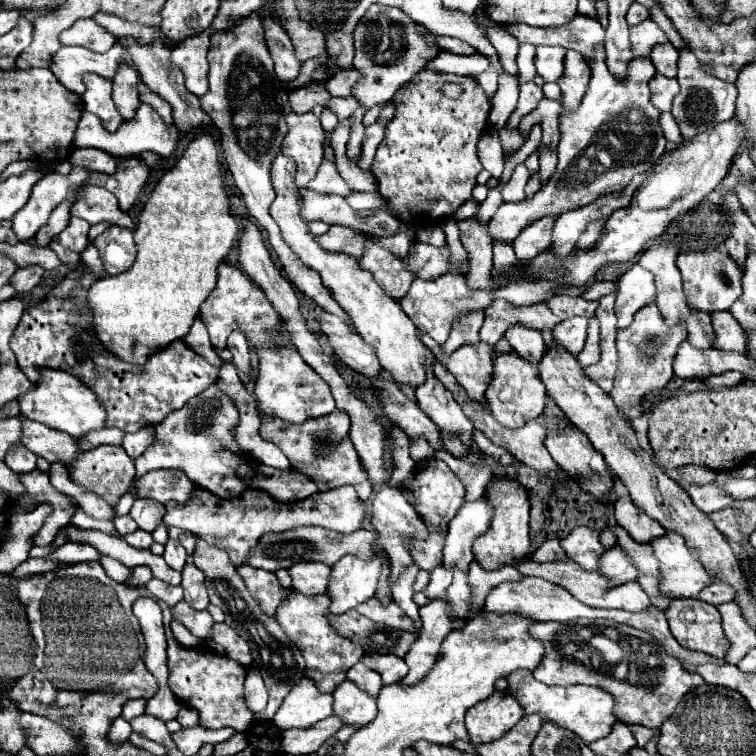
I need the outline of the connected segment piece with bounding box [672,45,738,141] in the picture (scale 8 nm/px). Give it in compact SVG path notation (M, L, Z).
M684 45L680 49L680 59L678 59L678 83L680 83L680 93L672 101L672 115L680 127L682 139L690 141L694 135L712 129L714 125L730 119L734 115L734 101L736 101L736 87L728 81L722 81L718 77L712 77L698 61L694 49L690 45Z

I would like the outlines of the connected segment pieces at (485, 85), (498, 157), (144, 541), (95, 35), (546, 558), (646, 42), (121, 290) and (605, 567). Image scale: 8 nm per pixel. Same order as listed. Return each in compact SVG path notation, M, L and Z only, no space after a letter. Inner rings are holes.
M490 63L490 69L484 71L484 73L480 73L480 75L476 77L476 81L482 85L482 89L486 91L486 95L492 97L492 95L496 93L496 89L498 89L498 71L496 71L494 65Z
M486 131L478 141L478 157L485 170L492 177L500 178L504 170L504 153L500 145L500 137L496 131Z
M136 529L134 533L130 533L130 535L126 535L124 537L128 543L132 543L134 547L142 547L142 549L148 549L152 543L154 543L154 539L152 539L152 535L148 535L148 533L144 533L142 529Z
M78 19L70 29L60 35L62 45L80 45L96 53L106 53L114 45L112 33L108 33L94 19Z
M554 537L554 539L546 539L532 555L532 561L536 563L550 563L550 561L568 561L564 549L560 547L560 539Z
M644 19L640 25L630 27L630 37L632 37L632 51L636 53L636 57L648 57L654 45L668 41L666 33L662 33L652 19Z
M210 133L198 135L180 161L156 183L138 217L134 239L138 247L134 265L120 275L106 275L96 281L88 291L88 305L94 311L94 331L100 341L122 361L142 365L148 359L148 353L162 349L174 339L182 339L190 331L200 303L216 285L218 265L240 239L240 221L230 213L230 197L224 187L220 153L216 139Z
M614 545L612 549L608 549L608 553L604 553L604 561L600 561L598 569L602 573L608 573L612 581L636 581L640 575L638 567L630 561L620 545Z

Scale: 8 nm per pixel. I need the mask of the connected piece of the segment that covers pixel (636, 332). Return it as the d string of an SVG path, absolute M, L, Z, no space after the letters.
M652 301L634 315L634 321L628 329L618 331L616 345L618 345L620 361L610 397L616 401L620 413L630 421L632 417L642 415L642 405L640 405L642 397L654 393L656 389L662 389L672 379L672 361L678 343L686 337L686 323L680 321L676 325L666 325L664 317L660 315L660 309L656 307L656 301Z

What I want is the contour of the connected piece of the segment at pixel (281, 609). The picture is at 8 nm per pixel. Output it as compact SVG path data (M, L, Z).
M290 589L282 599L282 603L278 605L276 621L294 641L294 645L302 651L306 659L306 677L314 679L320 691L332 693L338 687L338 683L346 679L346 671L360 661L360 657L364 655L364 649L362 645L352 643L348 637L342 637L332 629L328 621L328 607L330 607L330 595L308 597L304 593Z

